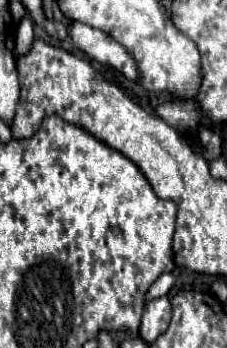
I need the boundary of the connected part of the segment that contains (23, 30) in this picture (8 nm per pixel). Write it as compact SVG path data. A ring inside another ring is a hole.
M24 16L18 28L18 36L16 36L16 56L24 56L28 54L28 50L32 48L34 42L34 30L32 30L32 20L30 16Z

